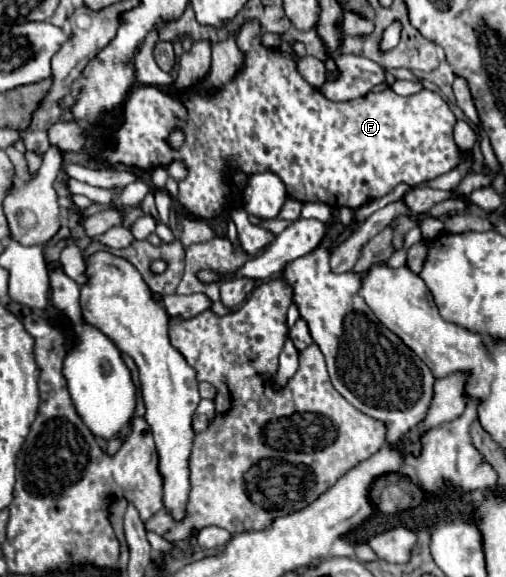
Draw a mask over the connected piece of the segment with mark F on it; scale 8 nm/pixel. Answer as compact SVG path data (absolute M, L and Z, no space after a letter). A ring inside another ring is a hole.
M249 20L241 26L237 46L245 54L243 66L227 84L211 88L211 92L201 94L195 88L189 88L181 94L169 94L157 86L133 86L123 102L123 120L119 120L113 130L99 136L99 150L93 150L93 158L141 170L167 168L173 160L183 162L187 176L179 182L177 200L187 214L197 220L211 220L235 202L233 186L225 182L227 166L247 176L273 172L283 180L287 196L299 202L325 202L333 208L347 206L357 210L369 200L389 194L401 182L417 186L449 172L461 162L463 152L453 140L455 114L439 94L421 90L413 96L399 96L387 88L355 100L331 102L317 88L309 86L299 74L291 54L261 44L259 20ZM177 128L185 134L185 142L179 148L173 148L167 138Z

